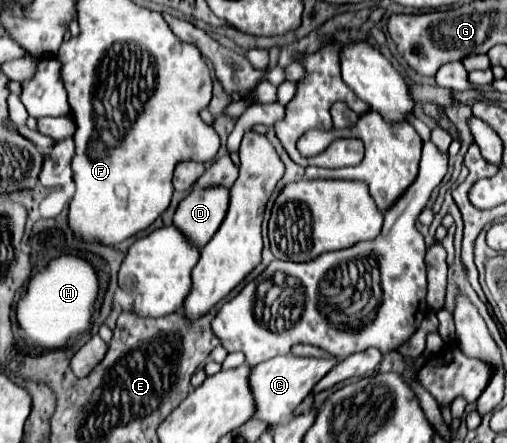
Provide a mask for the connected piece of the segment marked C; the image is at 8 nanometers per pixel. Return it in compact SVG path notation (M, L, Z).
M281 355L281 357L273 357L269 361L263 361L255 367L251 367L249 387L251 387L253 399L255 399L253 417L259 421L265 421L267 425L281 425L281 423L291 421L297 405L309 395L309 391L315 387L315 383L321 381L331 371L331 367L335 363L337 363L337 359L319 361L319 359L309 359L309 357Z

